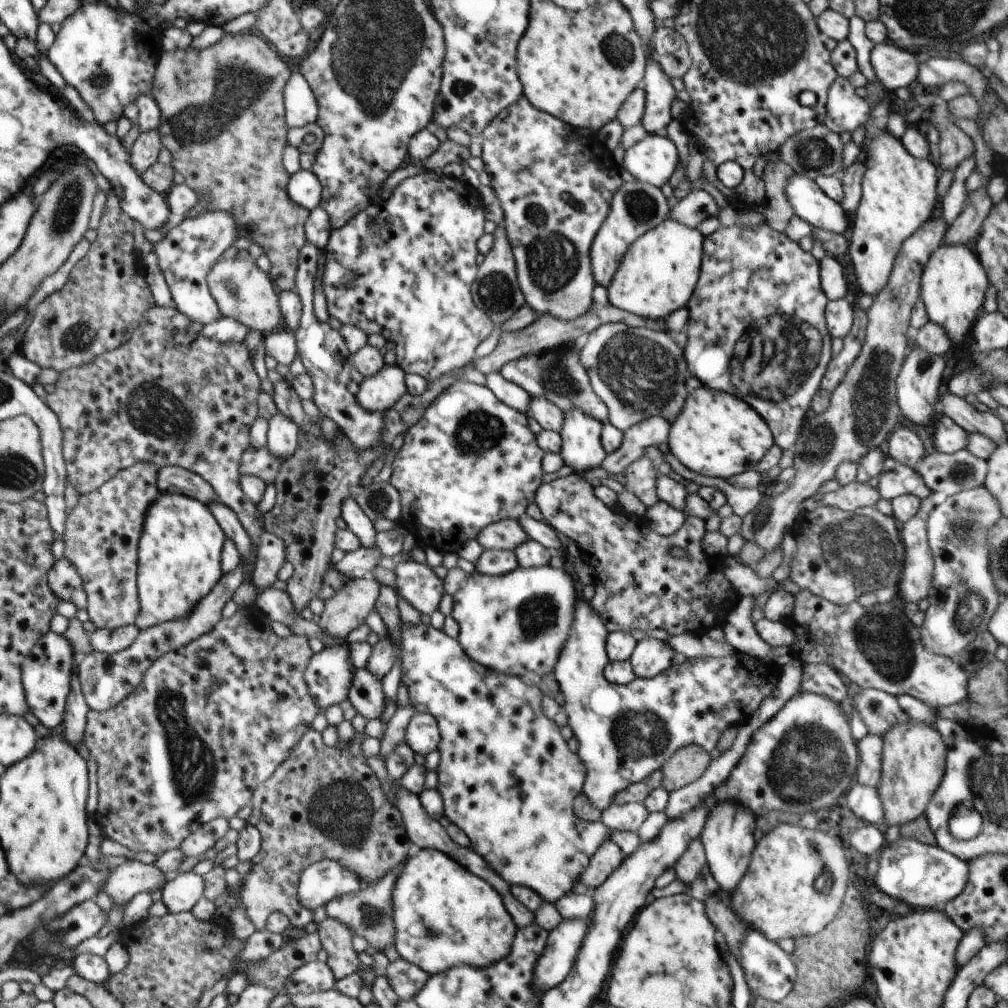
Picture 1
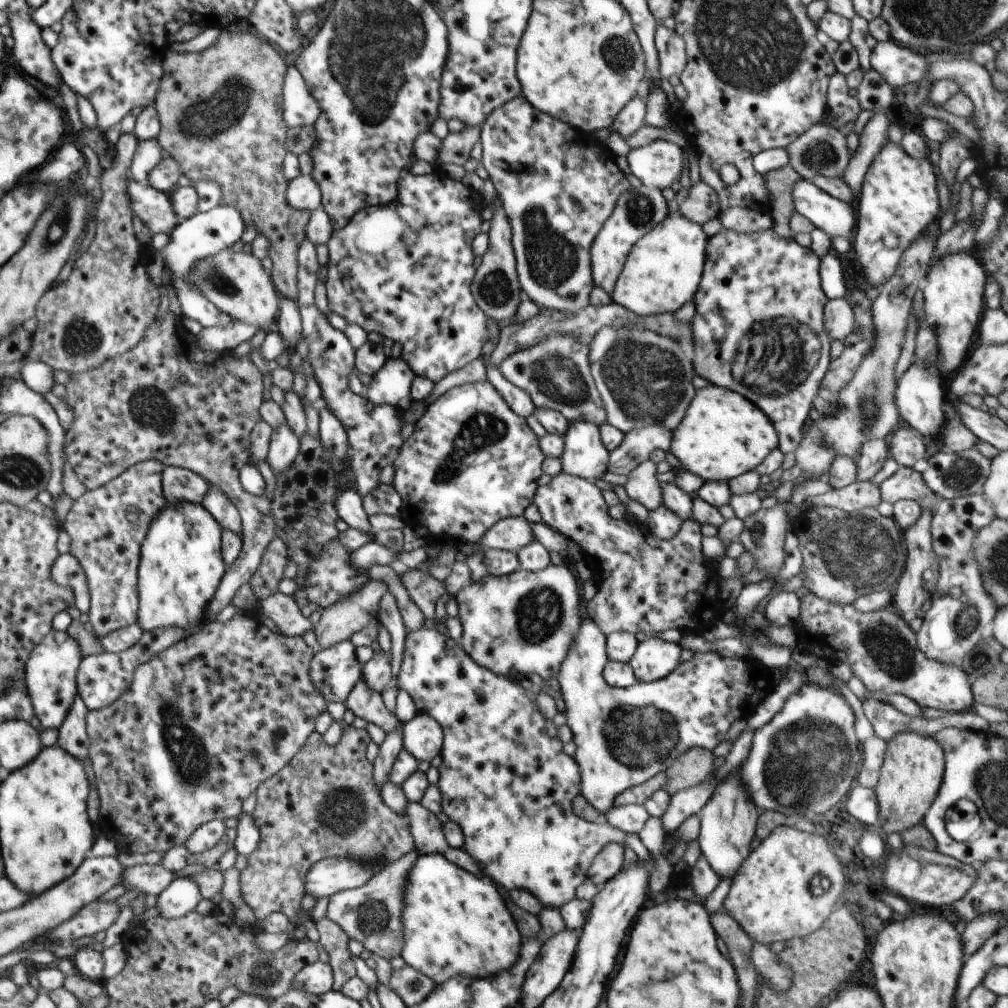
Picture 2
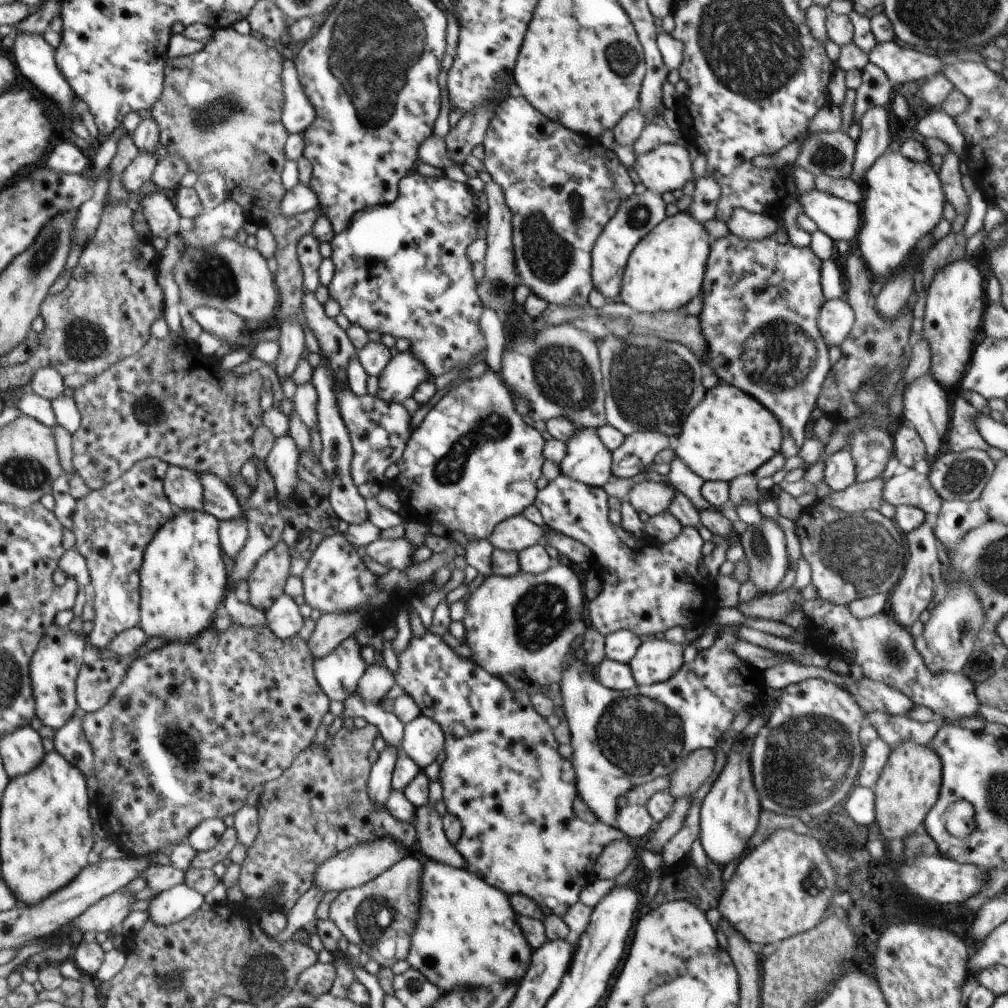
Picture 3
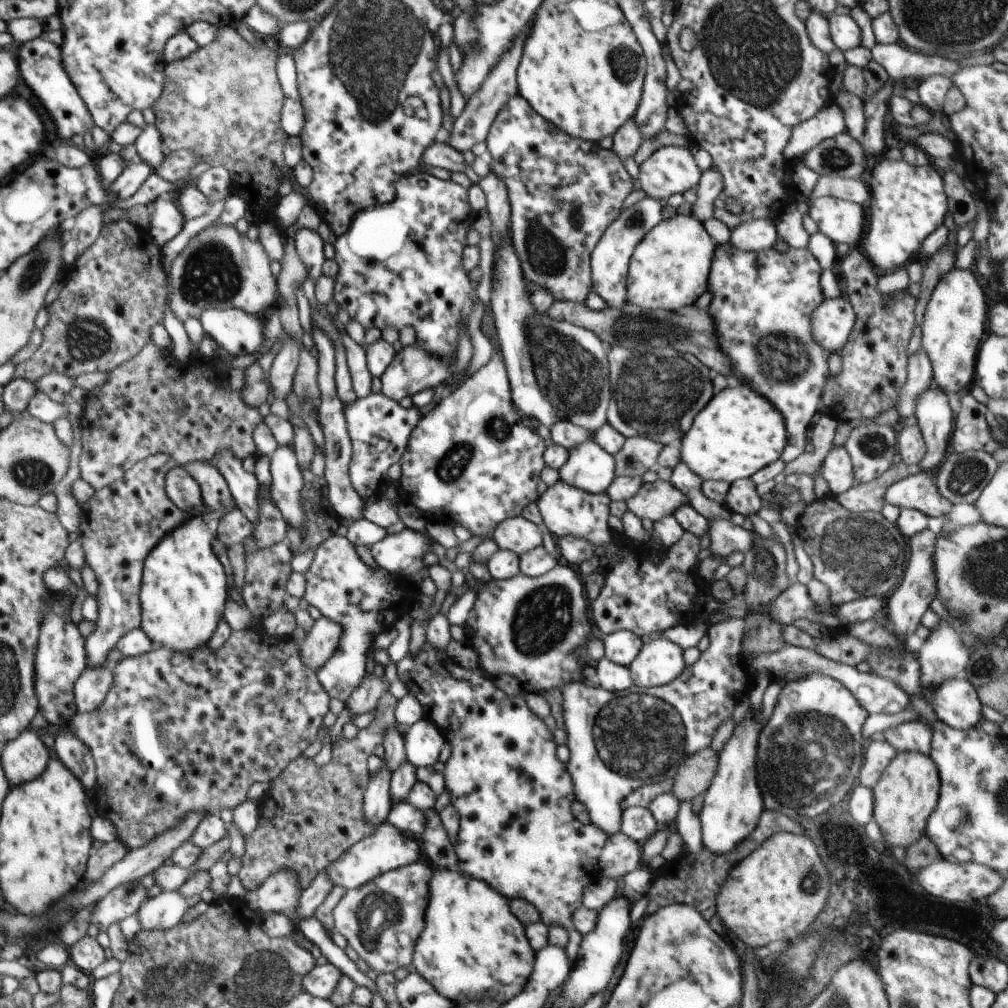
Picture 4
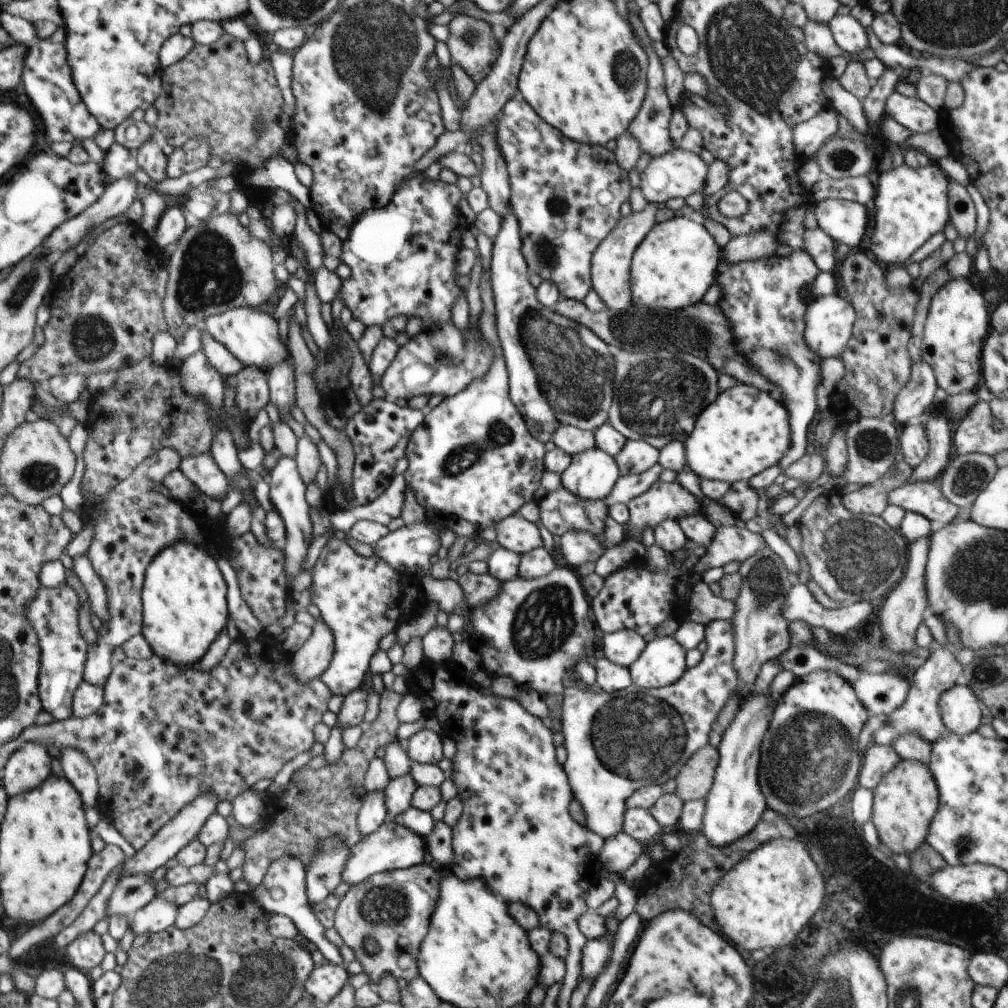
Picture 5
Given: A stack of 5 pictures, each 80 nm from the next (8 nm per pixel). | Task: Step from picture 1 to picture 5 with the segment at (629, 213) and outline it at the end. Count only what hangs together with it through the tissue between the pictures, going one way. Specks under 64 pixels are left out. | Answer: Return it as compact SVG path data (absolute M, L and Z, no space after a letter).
M645 203L643 210L630 213L619 218L618 224L608 233L608 236L596 247L591 258L591 281L598 296L606 303L608 309L620 312L633 306L630 266L638 245L646 238L649 230L656 222L656 205Z

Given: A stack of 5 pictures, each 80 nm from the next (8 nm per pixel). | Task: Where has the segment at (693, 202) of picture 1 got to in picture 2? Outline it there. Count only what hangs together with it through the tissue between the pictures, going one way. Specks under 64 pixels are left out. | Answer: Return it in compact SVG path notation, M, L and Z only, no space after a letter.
M699 181L689 189L688 198L679 206L678 211L683 217L703 225L720 215L719 196L704 181Z

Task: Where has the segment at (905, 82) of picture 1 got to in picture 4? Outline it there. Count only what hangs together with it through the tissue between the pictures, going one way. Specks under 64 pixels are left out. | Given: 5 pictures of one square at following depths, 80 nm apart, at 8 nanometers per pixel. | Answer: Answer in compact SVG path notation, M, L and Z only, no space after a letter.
M876 42L871 48L871 55L886 69L889 78L894 82L900 78L925 79L932 75L952 79L962 68L956 61L938 55L924 55L901 43Z

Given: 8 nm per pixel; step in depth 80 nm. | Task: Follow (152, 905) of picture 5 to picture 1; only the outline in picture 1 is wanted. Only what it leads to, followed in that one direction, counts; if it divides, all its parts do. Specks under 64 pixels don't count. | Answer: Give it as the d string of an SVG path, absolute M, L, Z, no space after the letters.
M187 871L168 881L160 892L161 900L168 913L178 914L191 911L203 897L205 886L202 876Z

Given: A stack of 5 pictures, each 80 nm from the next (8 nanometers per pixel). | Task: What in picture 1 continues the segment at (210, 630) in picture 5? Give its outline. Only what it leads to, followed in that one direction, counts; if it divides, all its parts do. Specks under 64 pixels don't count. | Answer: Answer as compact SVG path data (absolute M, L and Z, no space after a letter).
M161 494L147 510L138 545L138 591L142 609L135 625L148 629L166 621L185 619L222 578L221 554L226 539L208 505L184 495Z

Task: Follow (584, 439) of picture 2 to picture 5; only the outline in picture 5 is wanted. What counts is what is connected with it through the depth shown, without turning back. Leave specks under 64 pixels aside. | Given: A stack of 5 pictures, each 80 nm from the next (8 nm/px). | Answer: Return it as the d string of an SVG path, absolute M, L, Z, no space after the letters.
M596 446L592 450L571 456L570 466L561 474L561 486L582 500L599 501L604 500L612 492L620 477L615 458Z

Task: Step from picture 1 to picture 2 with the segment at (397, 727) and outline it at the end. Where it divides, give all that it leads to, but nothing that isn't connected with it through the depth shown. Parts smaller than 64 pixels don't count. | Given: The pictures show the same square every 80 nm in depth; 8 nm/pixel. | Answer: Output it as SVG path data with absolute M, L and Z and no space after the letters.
M399 727L396 731L389 732L379 746L378 756L373 760L373 781L380 792L389 781L390 771L394 766L398 753L403 749L403 731Z

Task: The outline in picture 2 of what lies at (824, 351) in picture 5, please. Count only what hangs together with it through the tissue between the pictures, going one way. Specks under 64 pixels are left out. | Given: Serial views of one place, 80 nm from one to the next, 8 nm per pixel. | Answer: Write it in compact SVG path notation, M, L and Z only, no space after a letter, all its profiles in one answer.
M846 298L829 300L823 308L825 333L832 341L842 342L854 330L855 316Z

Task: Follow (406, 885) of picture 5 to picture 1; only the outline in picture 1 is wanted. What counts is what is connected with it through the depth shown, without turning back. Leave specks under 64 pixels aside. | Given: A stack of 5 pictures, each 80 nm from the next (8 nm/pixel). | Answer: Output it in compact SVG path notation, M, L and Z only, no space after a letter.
M403 864L388 871L379 881L371 885L364 884L358 892L343 894L334 897L325 904L327 916L343 922L355 936L366 938L370 946L377 951L384 951L387 946L395 944L395 924L393 921L393 890L396 879L399 877Z

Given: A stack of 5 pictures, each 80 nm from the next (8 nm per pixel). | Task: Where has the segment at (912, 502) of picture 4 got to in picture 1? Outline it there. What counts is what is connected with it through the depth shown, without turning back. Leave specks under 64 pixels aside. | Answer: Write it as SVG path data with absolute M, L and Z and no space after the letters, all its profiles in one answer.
M898 462L891 472L880 474L879 479L878 492L882 499L889 501L902 495L914 495L924 500L932 493L918 472Z

